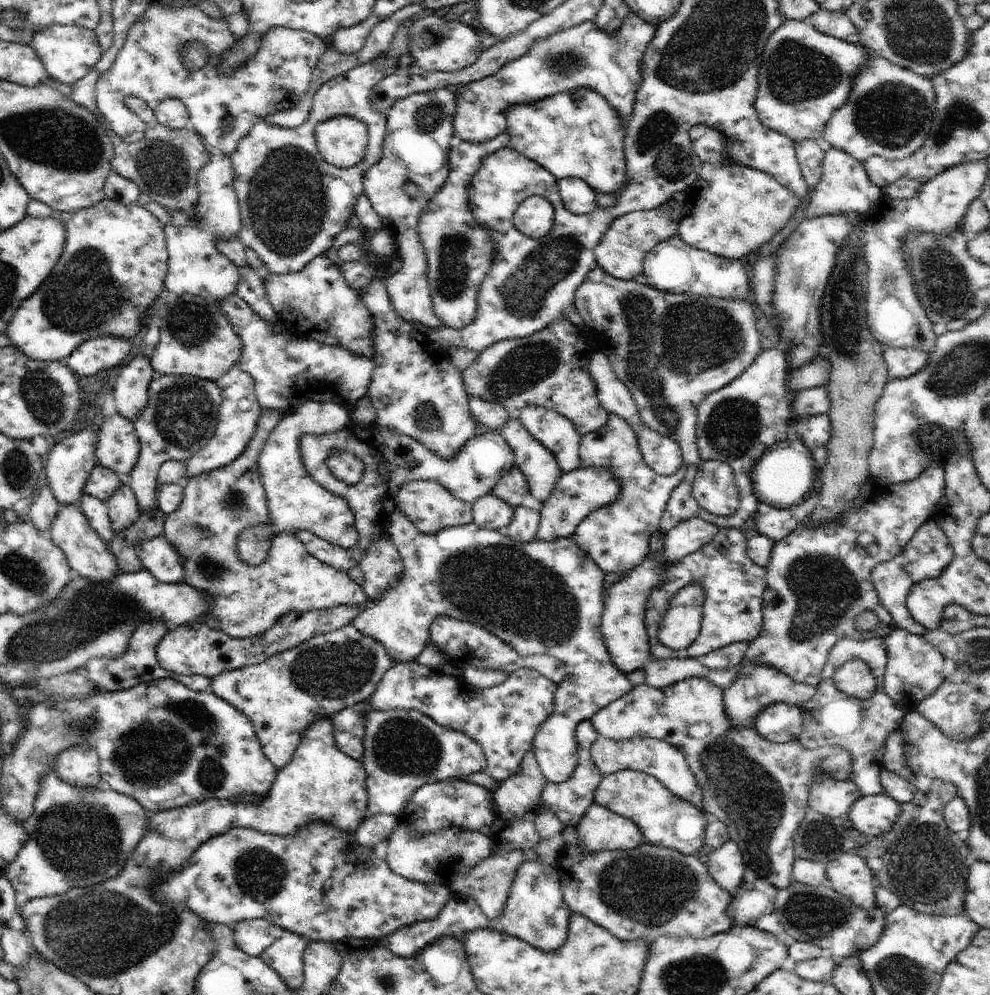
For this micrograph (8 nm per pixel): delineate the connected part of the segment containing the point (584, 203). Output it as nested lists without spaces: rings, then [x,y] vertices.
[[[564,177],[557,181],[562,202],[570,212],[590,214],[599,206],[594,189],[581,178]]]

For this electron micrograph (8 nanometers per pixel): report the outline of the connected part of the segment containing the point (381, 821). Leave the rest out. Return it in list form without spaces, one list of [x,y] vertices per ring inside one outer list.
[[[376,814],[370,818],[366,817],[355,832],[356,840],[360,846],[370,846],[375,849],[380,842],[389,839],[399,822],[396,815]]]

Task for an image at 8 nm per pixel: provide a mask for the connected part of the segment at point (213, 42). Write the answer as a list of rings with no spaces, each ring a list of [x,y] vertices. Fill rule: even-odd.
[[[151,3],[130,27],[113,66],[96,82],[96,107],[101,123],[125,142],[137,142],[144,136],[146,124],[130,110],[125,99],[138,97],[155,109],[162,100],[178,98],[188,109],[190,128],[202,136],[204,143],[231,155],[262,118],[298,106],[313,78],[314,67],[327,49],[326,44],[310,31],[272,28],[262,36],[254,58],[242,62],[242,67],[232,74],[222,74],[222,54],[236,42],[238,39],[223,18],[209,18],[195,6],[172,10]],[[190,42],[204,44],[210,54],[210,60],[200,70],[188,70],[182,64],[182,50]]]

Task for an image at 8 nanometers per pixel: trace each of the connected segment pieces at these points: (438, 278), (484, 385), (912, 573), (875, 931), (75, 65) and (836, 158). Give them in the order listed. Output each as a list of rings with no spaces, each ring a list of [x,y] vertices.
[[[501,132],[488,142],[454,142],[448,154],[449,173],[444,186],[424,206],[418,223],[418,234],[426,252],[427,277],[434,314],[445,327],[466,328],[473,322],[478,308],[480,284],[494,260],[494,242],[474,218],[468,204],[468,188],[482,161],[496,150],[508,147],[511,136]]]
[[[558,318],[536,334],[526,338],[504,339],[483,350],[464,370],[464,388],[466,394],[472,398],[482,398],[484,402],[499,402],[510,414],[519,413],[521,409],[529,406],[554,410],[556,414],[569,418],[576,430],[584,436],[602,428],[609,415],[596,396],[596,386],[590,376],[589,362],[594,349],[594,344],[585,338],[578,326],[574,326],[568,318]]]
[[[934,518],[928,519],[916,530],[915,535],[894,558],[884,561],[874,567],[872,582],[882,606],[890,612],[892,620],[898,629],[906,629],[918,636],[926,634],[927,628],[916,622],[907,606],[907,596],[910,589],[924,579],[935,579],[952,562],[953,546]]]
[[[792,883],[778,892],[774,900],[774,912],[780,914],[780,924],[786,934],[797,941],[806,941],[830,950],[834,956],[848,958],[866,952],[882,938],[886,928],[886,912],[878,906],[870,910],[856,906],[850,898],[842,896],[831,887]]]
[[[52,25],[38,30],[30,40],[30,48],[40,58],[48,76],[60,84],[73,85],[100,60],[101,48],[95,31],[74,25]]]
[[[831,148],[826,151],[822,162],[822,176],[812,192],[808,207],[802,211],[801,218],[814,220],[820,216],[830,216],[830,214],[857,212],[863,215],[868,212],[882,194],[881,188],[874,186],[868,178],[862,164],[863,162],[858,162],[852,154],[846,154],[842,150]]]

